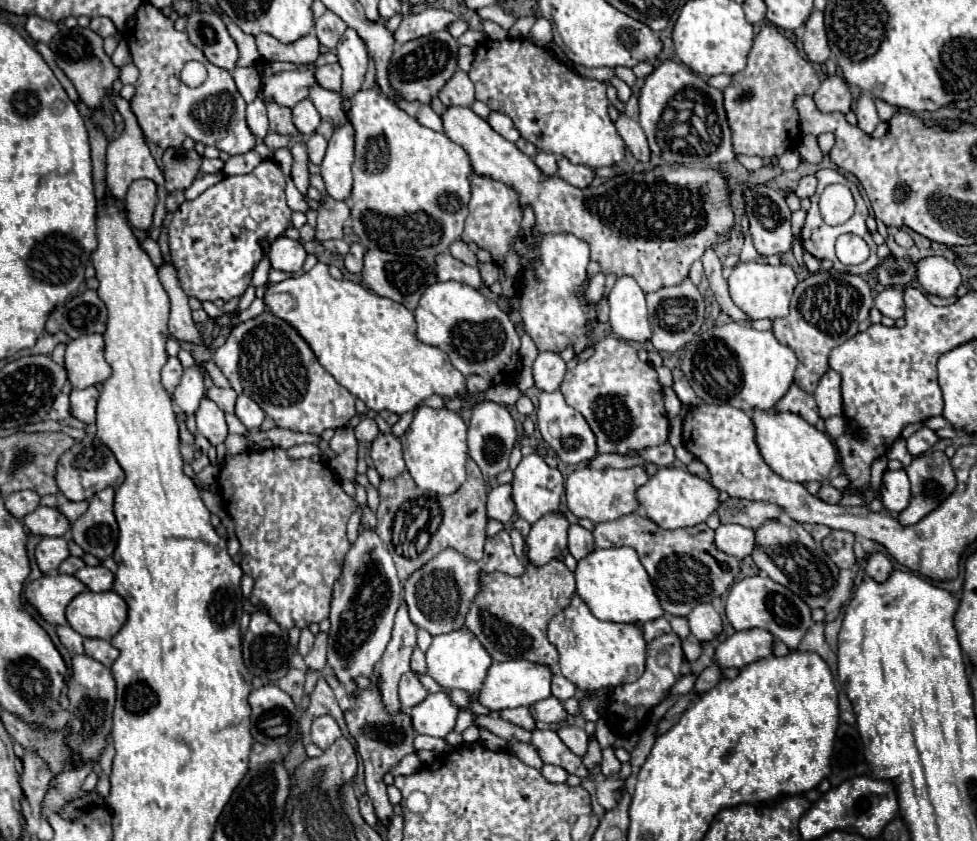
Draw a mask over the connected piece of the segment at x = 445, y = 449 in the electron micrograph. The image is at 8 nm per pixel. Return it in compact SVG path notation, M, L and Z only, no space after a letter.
M420 406L410 428L400 438L400 442L404 450L406 468L418 488L432 494L448 496L448 494L454 494L466 480L466 470L464 470L468 460L466 424L462 422L460 414L450 412L446 408L434 410L430 406Z

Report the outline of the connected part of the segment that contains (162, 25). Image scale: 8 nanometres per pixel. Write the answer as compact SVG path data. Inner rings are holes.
M142 4L132 16L130 24L134 34L124 34L124 38L130 46L132 62L140 70L138 82L134 84L136 96L130 100L130 106L146 140L158 144L160 148L178 148L186 136L190 136L192 140L206 146L216 146L230 156L254 150L256 136L246 124L246 102L236 90L232 74L210 64L206 56L202 56L202 52L198 52L198 48L186 40L186 32L174 30L172 20L152 4ZM190 60L202 62L208 70L206 82L196 88L190 88L180 80L180 70Z

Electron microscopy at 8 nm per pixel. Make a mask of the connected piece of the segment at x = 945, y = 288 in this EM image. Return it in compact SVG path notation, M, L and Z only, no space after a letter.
M932 256L918 260L918 282L928 294L948 298L954 296L960 286L960 270L946 258Z

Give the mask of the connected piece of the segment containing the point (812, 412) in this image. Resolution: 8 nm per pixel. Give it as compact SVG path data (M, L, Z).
M796 384L790 386L788 394L774 406L778 412L792 412L792 414L798 414L802 416L808 424L816 424L820 420L820 414L818 414L818 406L816 406L816 400L814 396L802 392Z

